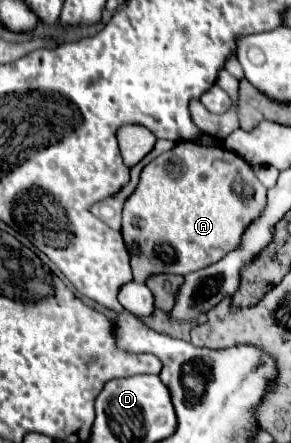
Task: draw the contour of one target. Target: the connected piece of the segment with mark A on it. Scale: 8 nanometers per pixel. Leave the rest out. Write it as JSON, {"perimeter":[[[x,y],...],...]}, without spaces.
{"perimeter":[[[193,142],[177,144],[173,150],[149,162],[133,196],[123,208],[123,240],[131,254],[131,268],[137,282],[149,274],[189,274],[219,262],[227,252],[235,250],[245,228],[261,214],[267,188],[255,178],[251,166],[237,154],[221,146],[201,146]]]}

